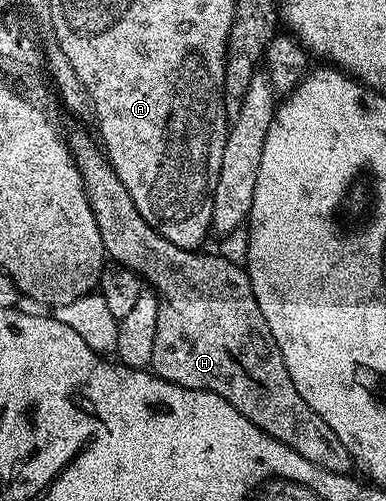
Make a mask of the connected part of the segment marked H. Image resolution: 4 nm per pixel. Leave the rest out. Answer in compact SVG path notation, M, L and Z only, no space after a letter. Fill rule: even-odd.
M78 131L82 132L68 136L70 152L80 170L80 178L84 182L84 190L88 194L88 202L92 206L106 255L115 265L141 276L158 297L156 343L152 345L150 363L154 375L185 388L220 394L220 398L236 406L236 410L240 410L248 422L260 426L264 434L284 442L288 450L296 450L300 458L308 458L308 462L341 476L353 473L354 460L348 454L344 442L332 434L328 422L324 422L324 418L320 418L320 414L316 414L316 410L312 410L312 406L308 406L300 394L294 394L292 382L284 378L282 372L286 367L282 356L272 356L268 362L270 368L276 370L276 386L272 384L262 392L262 388L256 384L236 380L236 376L240 378L240 366L236 360L232 360L234 354L238 354L236 344L242 344L240 340L248 338L252 326L260 322L260 312L212 310L212 306L202 306L202 296L194 296L192 250L168 242L168 238L144 222L140 210L136 210L136 202L132 202L132 194L128 194L128 186L120 182L101 143L86 133L89 131Z

